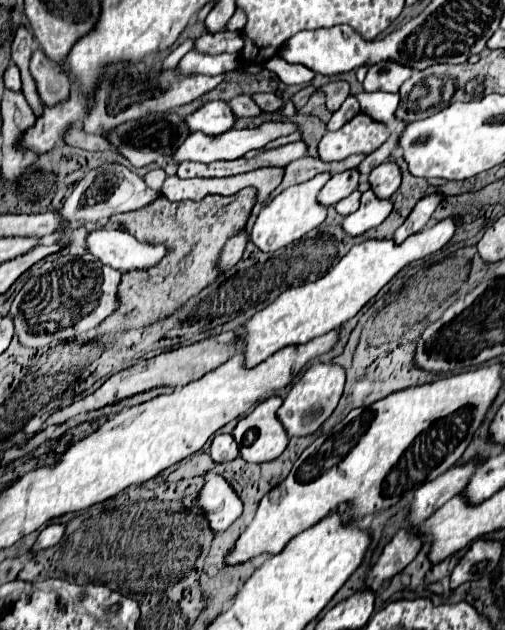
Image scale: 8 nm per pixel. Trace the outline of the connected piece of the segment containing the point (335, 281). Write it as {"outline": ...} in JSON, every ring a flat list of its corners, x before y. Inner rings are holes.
{"outline":[[449,216,431,228,411,234,401,244,397,244,393,238,365,240,361,244,355,244,339,260,339,264,319,280,301,284,297,288,289,288,287,292,283,292,273,304,263,308,263,312,257,312,245,324,243,332,239,332,247,366,251,368,289,344,303,344,351,320,391,278,399,274,399,270,403,270,407,264,415,260,421,260,441,250,453,238,457,224,459,224,459,216]]}

